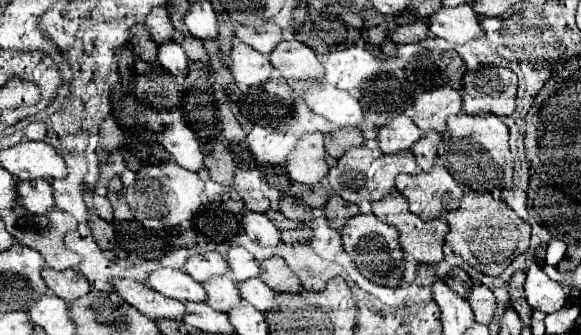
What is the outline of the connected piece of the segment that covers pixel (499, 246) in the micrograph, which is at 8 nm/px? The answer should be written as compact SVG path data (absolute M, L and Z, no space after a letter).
M466 192L460 200L458 210L448 212L444 218L448 220L446 244L458 252L474 270L488 276L500 276L516 256L528 250L528 220L518 218L504 200L494 200L488 192Z

